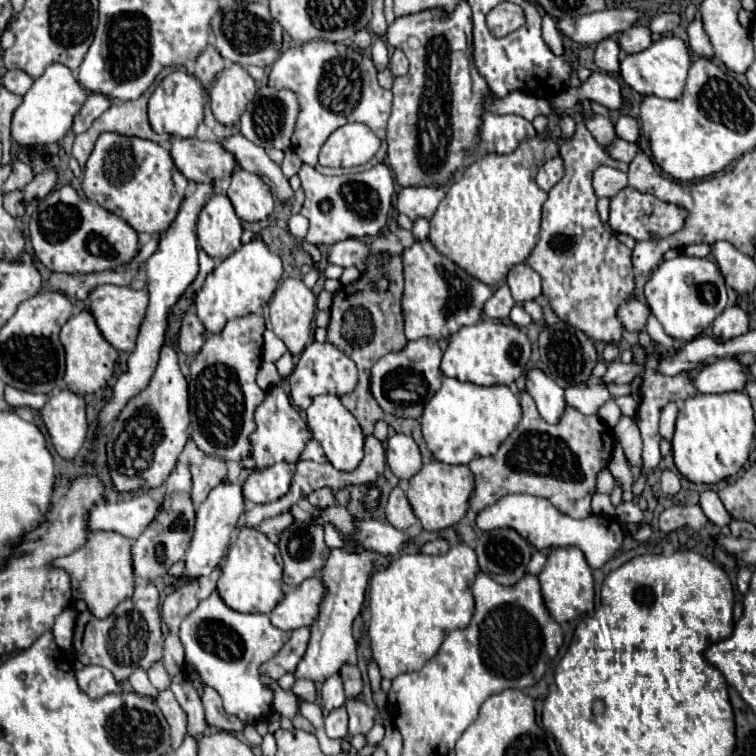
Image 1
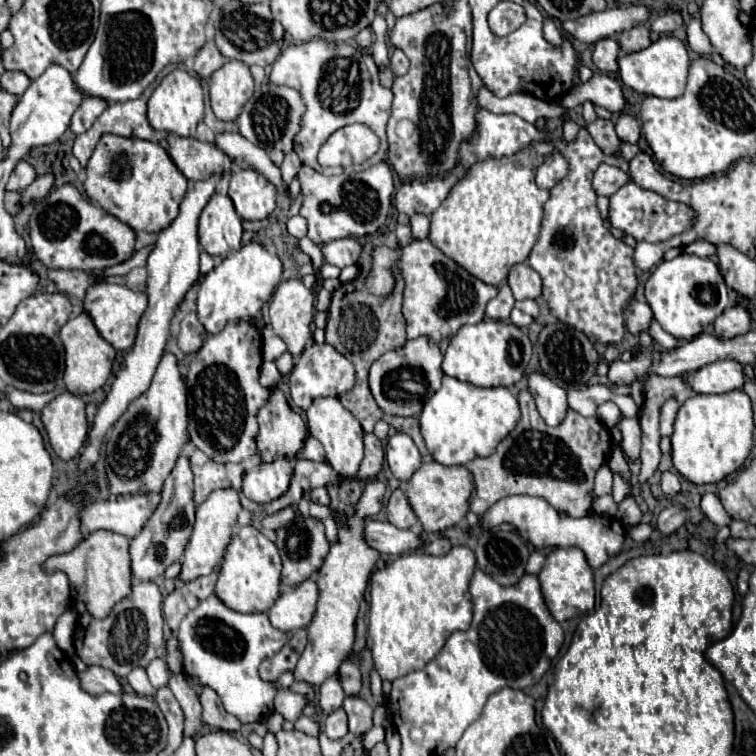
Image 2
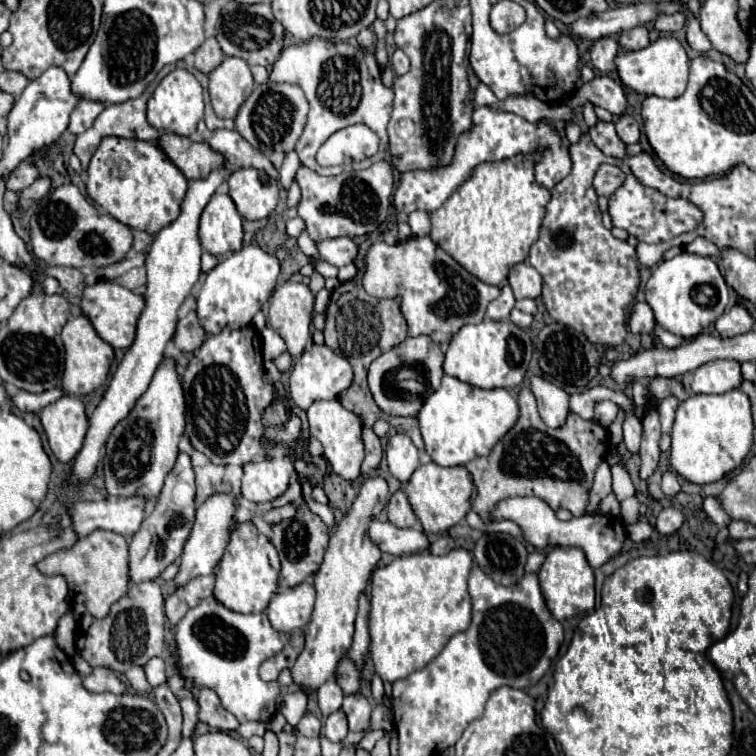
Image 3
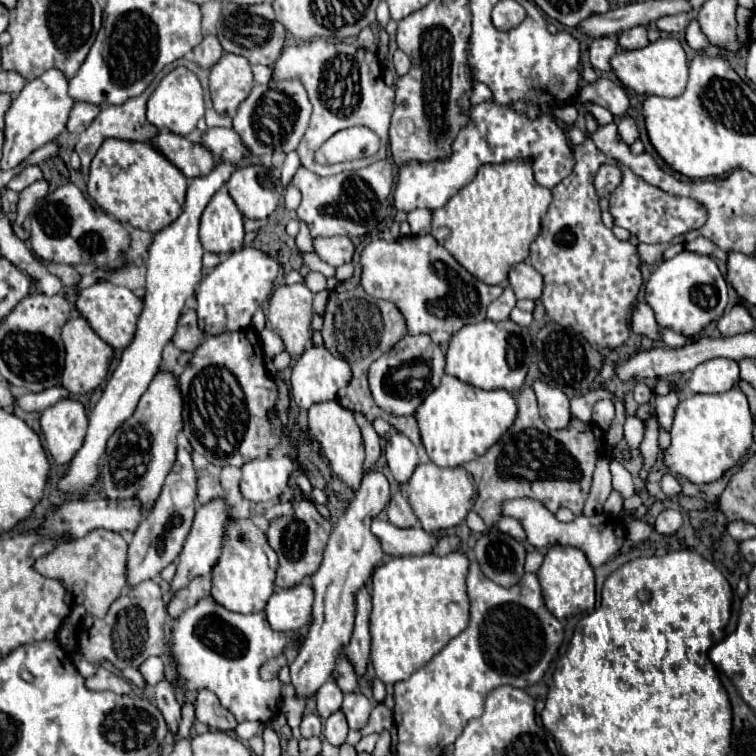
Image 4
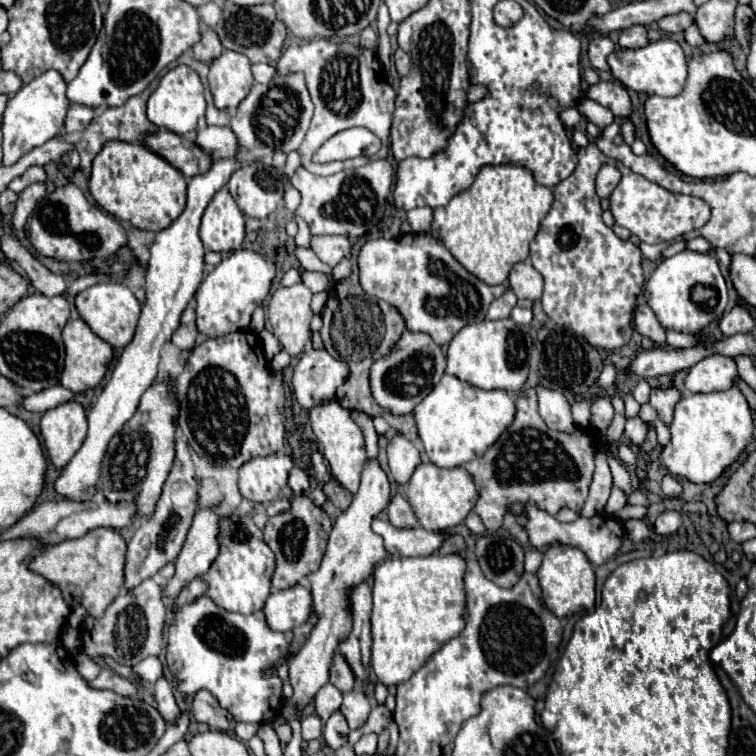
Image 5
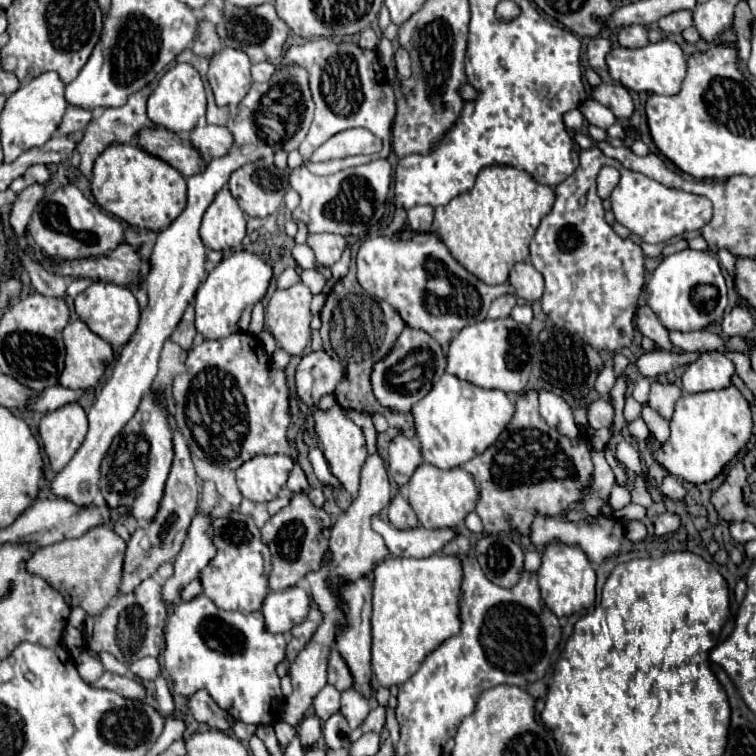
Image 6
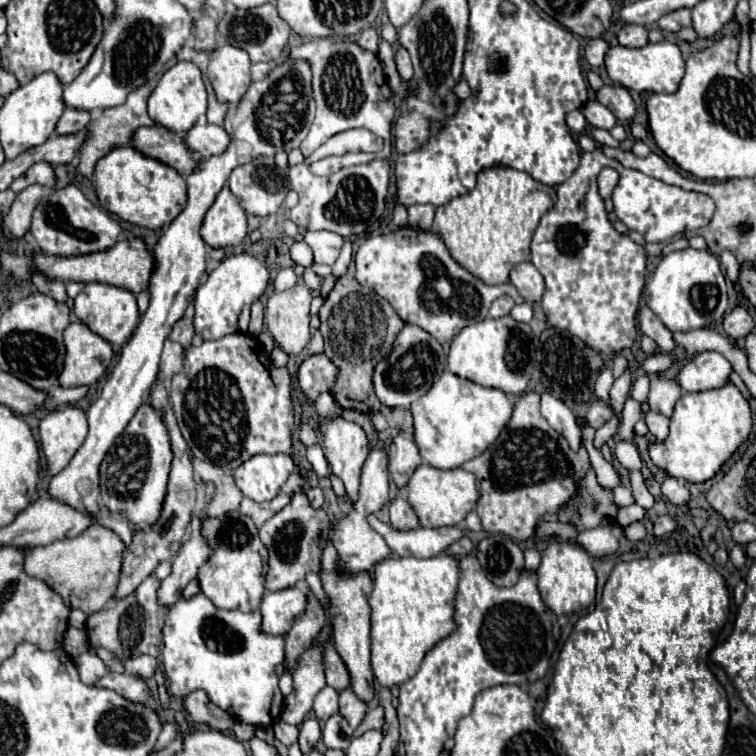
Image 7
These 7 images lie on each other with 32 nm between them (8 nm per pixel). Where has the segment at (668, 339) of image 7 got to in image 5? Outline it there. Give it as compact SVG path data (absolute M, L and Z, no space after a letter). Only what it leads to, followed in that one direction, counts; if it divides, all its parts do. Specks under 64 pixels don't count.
M640 304L634 310L634 328L636 332L640 332L642 336L654 340L660 346L666 346L666 334L664 328L660 326L660 322L656 320L652 308L648 308L648 304Z

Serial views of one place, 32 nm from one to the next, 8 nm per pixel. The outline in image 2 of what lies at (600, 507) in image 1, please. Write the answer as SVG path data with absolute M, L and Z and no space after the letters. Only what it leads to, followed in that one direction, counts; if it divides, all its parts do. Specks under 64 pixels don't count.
M608 494L608 496L598 496L598 498L594 498L594 502L592 502L592 510L596 512L596 514L602 514L602 516L614 516L616 514L616 502L612 500L612 496Z

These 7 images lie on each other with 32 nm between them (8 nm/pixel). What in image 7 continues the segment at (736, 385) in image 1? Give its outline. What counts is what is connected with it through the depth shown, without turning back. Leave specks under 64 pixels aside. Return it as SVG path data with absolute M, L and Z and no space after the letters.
M700 352L682 366L678 380L684 392L702 392L728 384L730 372L732 364L720 352Z

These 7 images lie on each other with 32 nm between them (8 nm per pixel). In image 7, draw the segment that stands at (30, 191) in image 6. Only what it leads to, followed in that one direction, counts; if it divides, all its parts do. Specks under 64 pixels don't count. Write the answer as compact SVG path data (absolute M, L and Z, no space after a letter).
M32 184L16 196L8 216L4 218L4 224L12 238L22 238L26 234L26 230L30 228L32 212L34 212L38 200L42 198L42 192L44 192L44 188L40 188L38 184Z

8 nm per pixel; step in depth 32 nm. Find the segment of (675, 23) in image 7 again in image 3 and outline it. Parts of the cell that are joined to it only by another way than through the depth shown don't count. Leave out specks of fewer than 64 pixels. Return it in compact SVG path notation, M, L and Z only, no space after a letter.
M676 12L676 14L662 14L654 20L654 28L658 32L676 32L680 28L684 28L684 14Z

